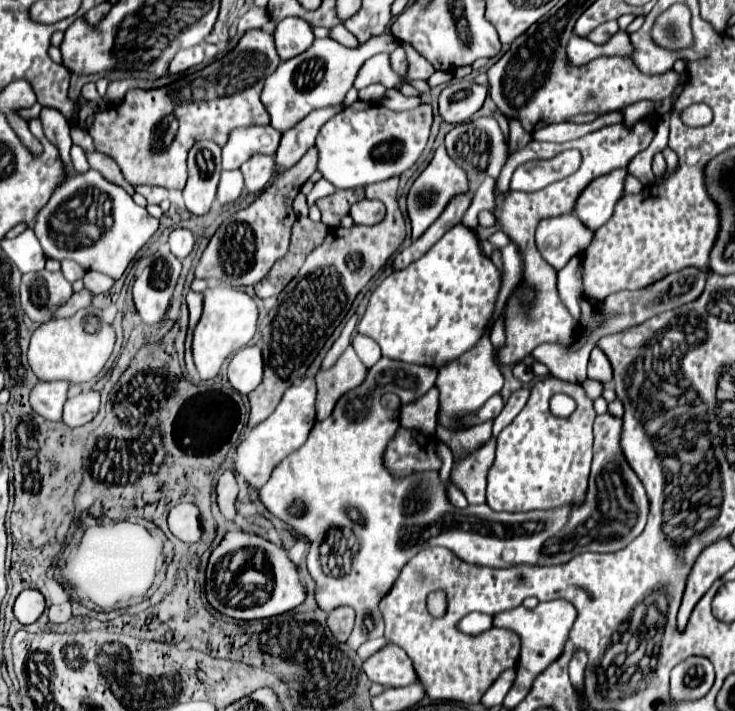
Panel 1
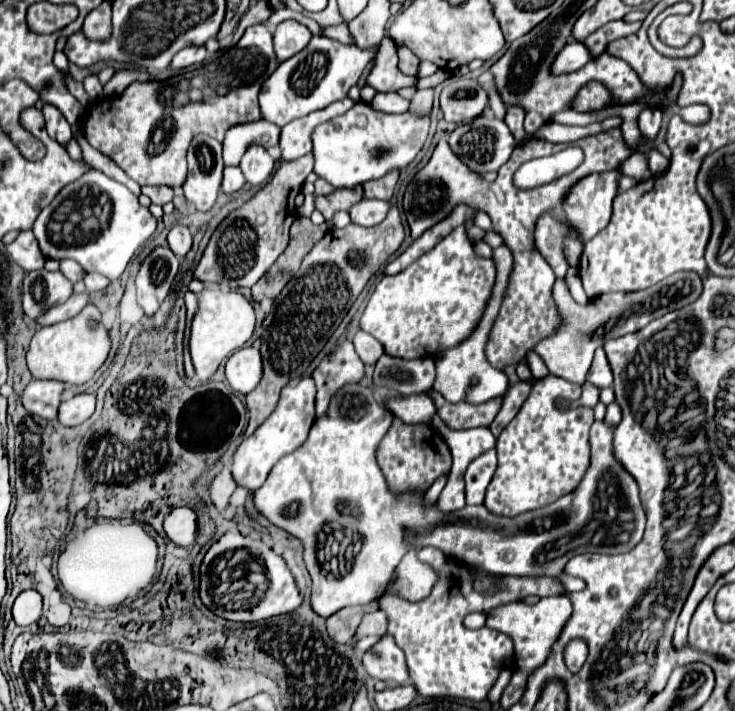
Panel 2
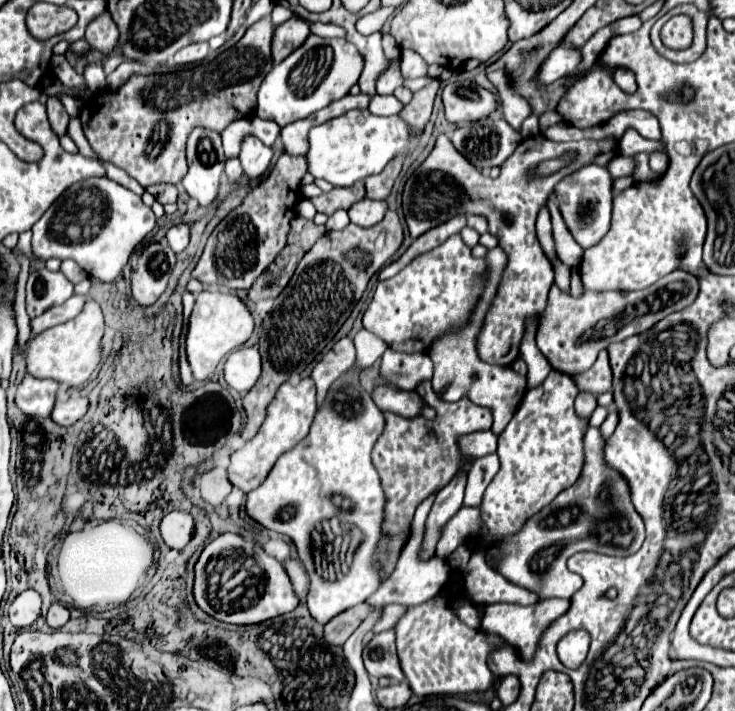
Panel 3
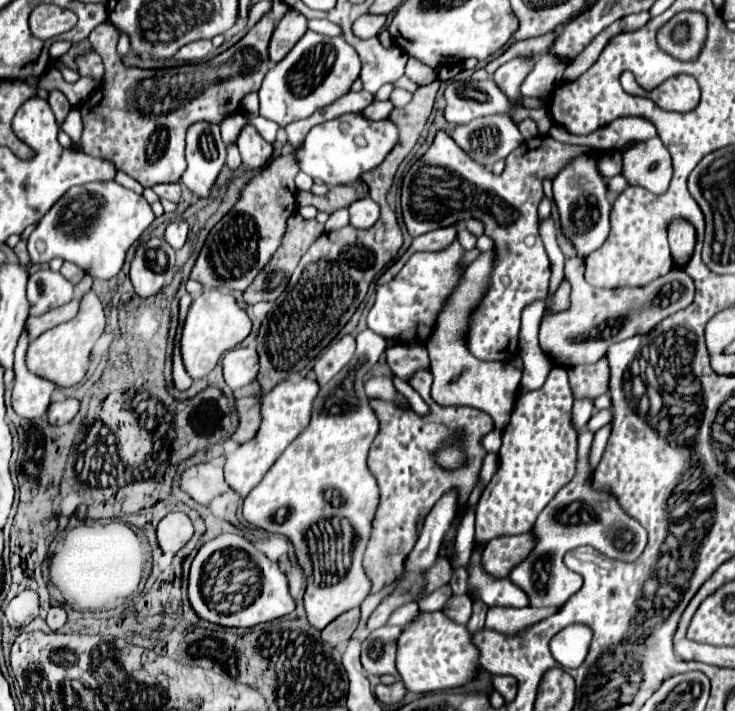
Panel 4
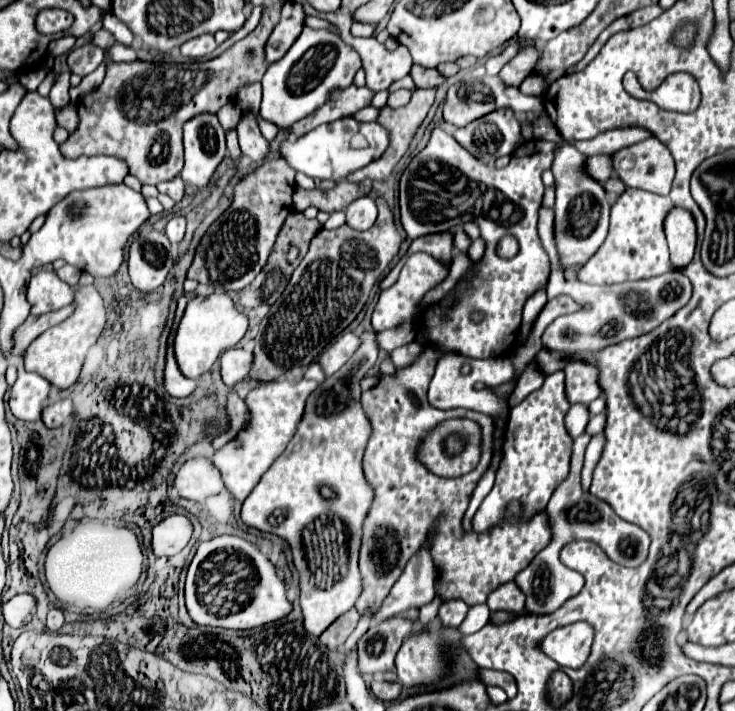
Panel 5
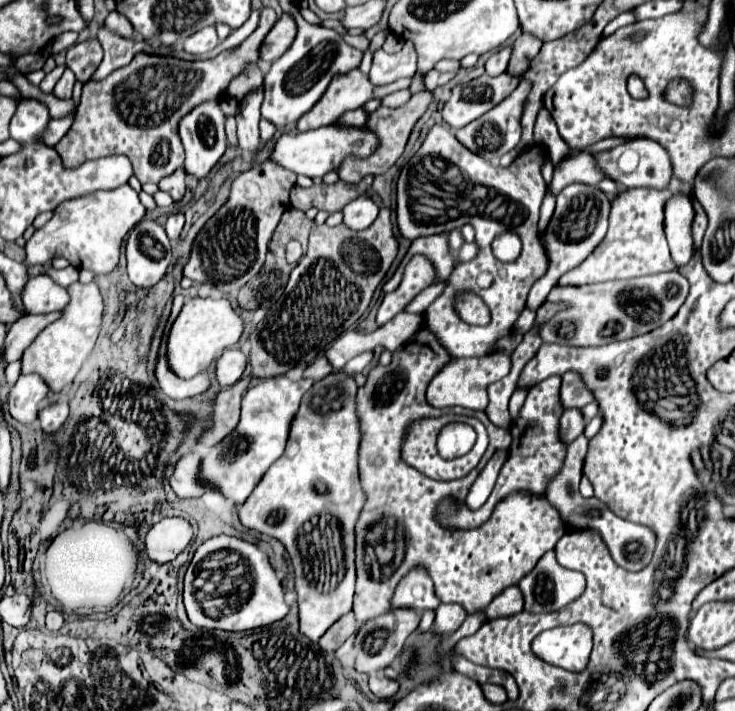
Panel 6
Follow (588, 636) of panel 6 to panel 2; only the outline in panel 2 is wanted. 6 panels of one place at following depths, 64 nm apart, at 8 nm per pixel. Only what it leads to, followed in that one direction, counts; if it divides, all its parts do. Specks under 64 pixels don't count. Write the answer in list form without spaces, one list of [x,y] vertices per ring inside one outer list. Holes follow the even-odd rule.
[[[574,640],[572,644],[568,644],[566,656],[564,656],[568,670],[572,670],[572,674],[576,674],[582,668],[582,664],[586,662],[586,656],[588,656],[588,646],[584,644],[584,640]]]

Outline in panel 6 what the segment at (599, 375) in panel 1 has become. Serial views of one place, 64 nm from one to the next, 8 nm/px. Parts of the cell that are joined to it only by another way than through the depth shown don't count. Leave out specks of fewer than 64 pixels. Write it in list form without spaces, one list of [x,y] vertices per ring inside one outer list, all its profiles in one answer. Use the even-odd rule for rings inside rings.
[[[566,372],[562,374],[562,388],[560,388],[560,400],[564,408],[584,408],[594,400],[592,390],[586,386],[582,376],[578,372]]]

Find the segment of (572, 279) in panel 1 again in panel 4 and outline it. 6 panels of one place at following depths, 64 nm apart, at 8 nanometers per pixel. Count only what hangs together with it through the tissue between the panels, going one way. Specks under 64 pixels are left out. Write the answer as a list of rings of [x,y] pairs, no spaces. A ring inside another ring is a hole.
[[[672,268],[666,276],[642,288],[604,290],[592,288],[590,284],[576,284],[576,288],[572,288],[570,308],[562,312],[548,312],[542,320],[540,348],[562,368],[592,364],[606,354],[610,344],[636,334],[646,334],[670,314],[690,306],[694,292],[694,280],[682,268]]]

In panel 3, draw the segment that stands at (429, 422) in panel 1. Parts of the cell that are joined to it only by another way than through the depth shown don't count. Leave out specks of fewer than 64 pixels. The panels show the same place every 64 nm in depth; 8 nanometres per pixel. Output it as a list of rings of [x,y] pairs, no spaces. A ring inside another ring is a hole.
[[[378,386],[376,388],[376,406],[386,412],[394,412],[404,418],[422,416],[422,410],[428,406],[418,392],[400,392],[396,388]]]

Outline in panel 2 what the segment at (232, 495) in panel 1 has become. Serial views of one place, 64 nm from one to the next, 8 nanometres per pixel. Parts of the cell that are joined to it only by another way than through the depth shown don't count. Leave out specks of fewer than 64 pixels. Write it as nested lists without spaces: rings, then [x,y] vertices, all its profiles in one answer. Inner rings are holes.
[[[228,466],[222,468],[222,472],[212,480],[210,484],[210,498],[214,502],[214,506],[218,510],[226,510],[228,508],[228,500],[234,494],[234,490],[238,488],[238,484],[232,478],[232,472]]]

